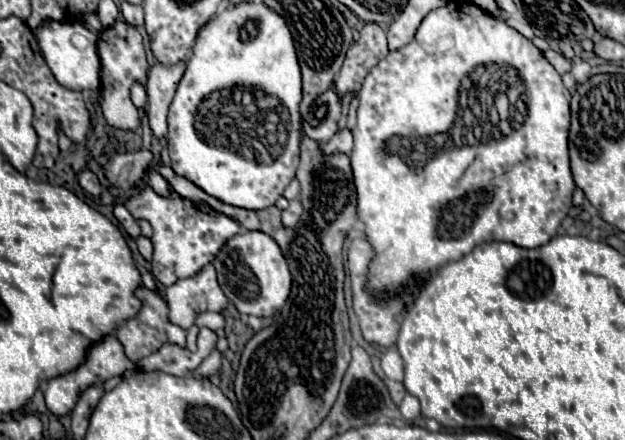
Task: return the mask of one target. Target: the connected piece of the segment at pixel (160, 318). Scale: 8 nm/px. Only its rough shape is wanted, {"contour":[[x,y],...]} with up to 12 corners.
{"contour":[[148,288],[132,320],[116,330],[132,362],[162,344],[186,348],[186,330],[168,320],[168,306]]}

